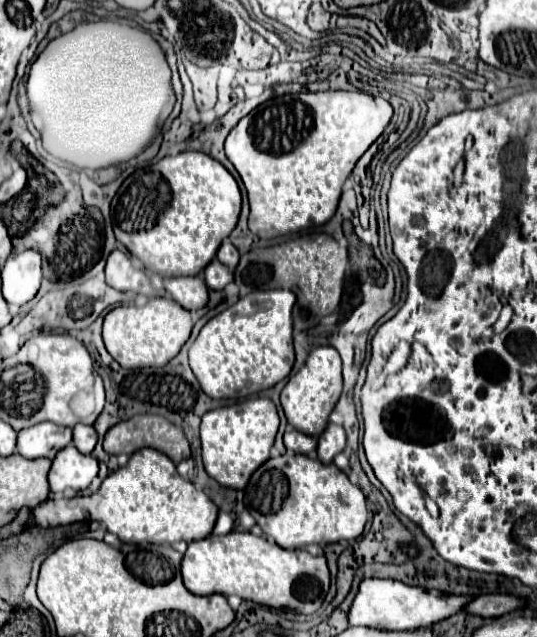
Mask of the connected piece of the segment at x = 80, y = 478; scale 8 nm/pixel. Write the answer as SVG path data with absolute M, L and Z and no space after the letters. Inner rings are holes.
M74 445L64 447L52 461L48 473L48 483L52 493L62 493L64 489L84 491L98 475L98 461L92 455L80 453Z

